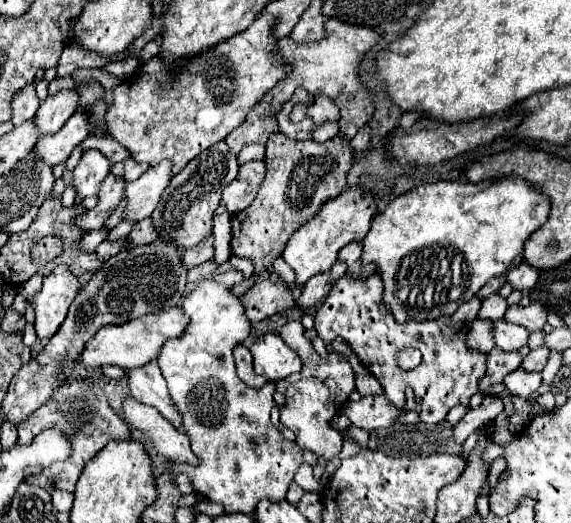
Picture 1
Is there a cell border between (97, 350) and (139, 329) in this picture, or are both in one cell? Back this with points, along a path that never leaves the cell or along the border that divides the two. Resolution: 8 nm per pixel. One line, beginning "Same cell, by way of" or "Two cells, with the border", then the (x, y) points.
Same cell, by way of (118, 344)

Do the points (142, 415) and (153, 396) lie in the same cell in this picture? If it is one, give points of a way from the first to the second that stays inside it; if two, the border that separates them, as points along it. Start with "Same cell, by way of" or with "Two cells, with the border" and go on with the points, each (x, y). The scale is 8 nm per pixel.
Two cells, with the border (130, 395), (140, 402), (156, 408), (166, 420), (169, 420), (179, 431), (183, 431)

